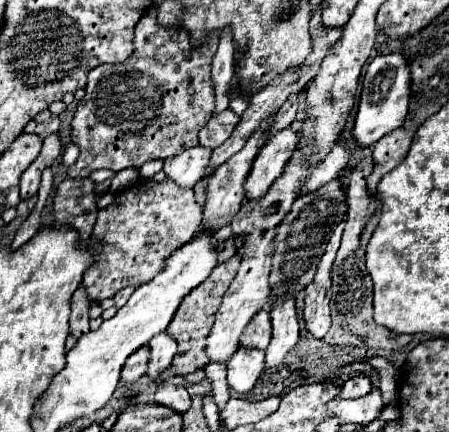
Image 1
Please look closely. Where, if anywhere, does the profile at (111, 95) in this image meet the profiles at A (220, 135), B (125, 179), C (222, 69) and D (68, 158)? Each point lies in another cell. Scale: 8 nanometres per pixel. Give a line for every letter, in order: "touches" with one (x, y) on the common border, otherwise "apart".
A: touches (201, 128)
B: touches (128, 167)
C: touches (210, 75)
D: touches (78, 155)

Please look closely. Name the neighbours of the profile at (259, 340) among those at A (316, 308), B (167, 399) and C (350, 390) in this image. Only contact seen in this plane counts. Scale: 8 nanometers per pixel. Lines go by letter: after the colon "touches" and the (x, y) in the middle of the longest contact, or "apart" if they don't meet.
A: apart
B: apart
C: apart

